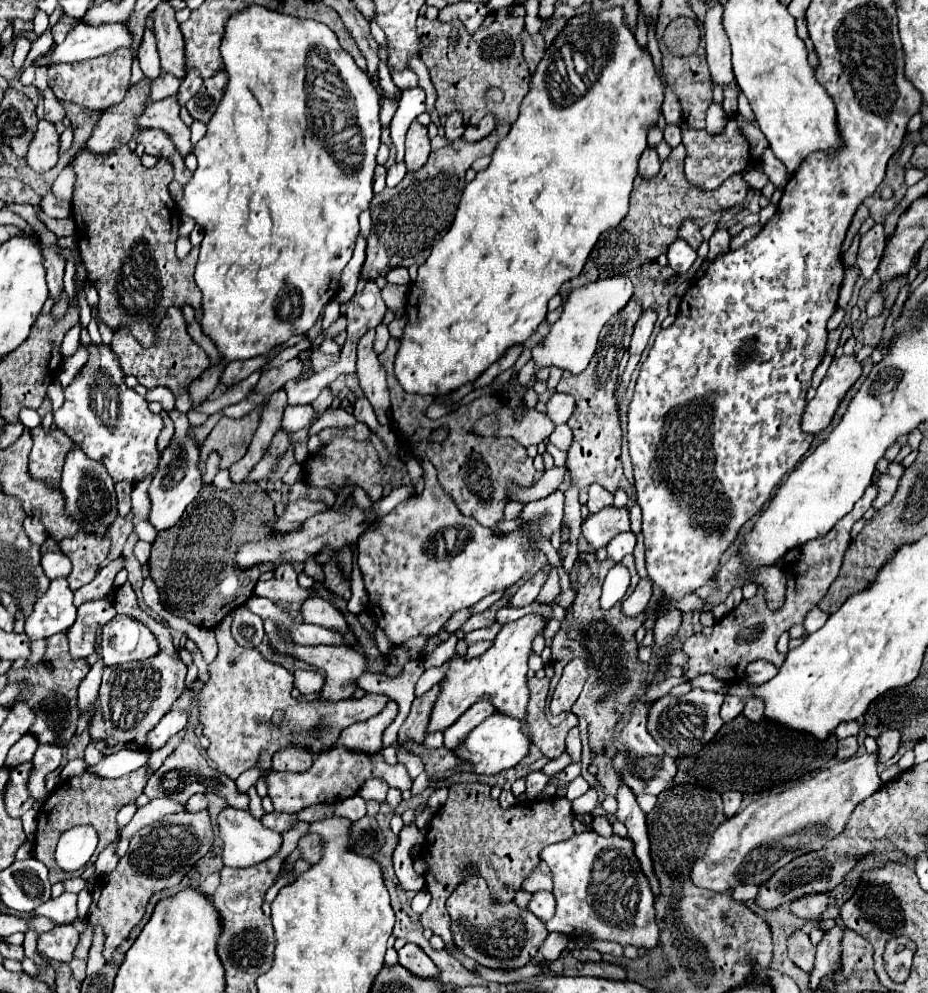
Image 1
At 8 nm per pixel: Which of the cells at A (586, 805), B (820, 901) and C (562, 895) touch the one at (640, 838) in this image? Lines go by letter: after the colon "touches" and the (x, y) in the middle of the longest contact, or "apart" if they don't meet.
A: apart
B: apart
C: touches (641, 867)

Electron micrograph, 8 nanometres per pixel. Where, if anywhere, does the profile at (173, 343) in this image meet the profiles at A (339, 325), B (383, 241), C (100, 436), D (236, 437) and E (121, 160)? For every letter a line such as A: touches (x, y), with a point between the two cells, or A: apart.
A: apart
B: apart
C: touches (118, 361)
D: apart
E: touches (156, 329)

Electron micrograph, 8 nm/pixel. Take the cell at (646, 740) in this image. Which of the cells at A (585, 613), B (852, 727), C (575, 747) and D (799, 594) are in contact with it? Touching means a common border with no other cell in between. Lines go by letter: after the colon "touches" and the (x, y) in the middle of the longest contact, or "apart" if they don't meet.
A: touches (627, 714)
B: apart
C: apart
D: touches (708, 674)

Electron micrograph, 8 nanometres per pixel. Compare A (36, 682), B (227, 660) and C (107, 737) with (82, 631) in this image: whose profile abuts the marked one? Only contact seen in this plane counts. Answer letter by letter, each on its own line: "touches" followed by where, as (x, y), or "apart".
A: touches (69, 649)
B: apart
C: touches (114, 608)

